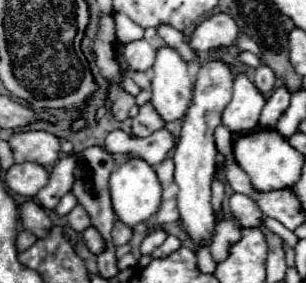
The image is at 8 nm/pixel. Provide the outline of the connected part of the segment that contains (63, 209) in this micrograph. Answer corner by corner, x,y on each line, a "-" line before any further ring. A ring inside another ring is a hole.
67,193
61,198
55,211
59,215
62,215
62,216
67,215
77,204
78,202
74,197
74,195
72,195
72,193

